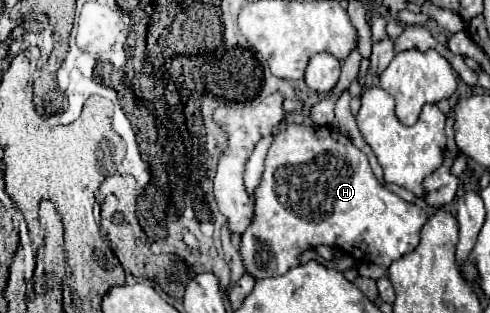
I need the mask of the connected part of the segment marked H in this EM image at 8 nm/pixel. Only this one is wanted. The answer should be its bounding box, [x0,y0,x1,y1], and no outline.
[240,123,426,279]

